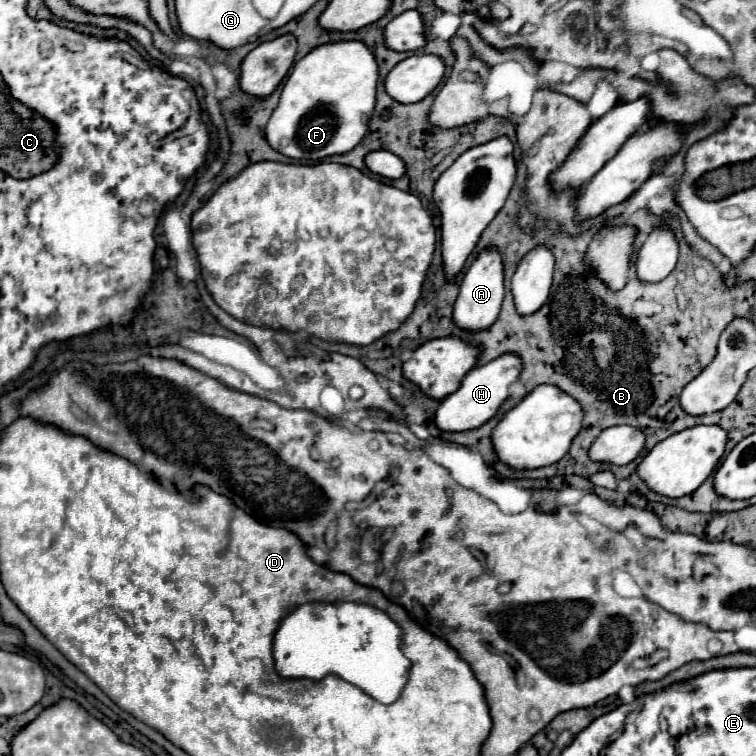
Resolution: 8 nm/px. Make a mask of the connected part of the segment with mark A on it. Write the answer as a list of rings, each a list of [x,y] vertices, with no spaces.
[[[488,248],[484,252],[478,254],[478,258],[474,260],[474,264],[468,268],[468,272],[464,274],[464,280],[460,284],[460,292],[458,298],[454,302],[454,312],[452,312],[452,320],[460,330],[466,332],[480,332],[480,330],[488,330],[500,312],[502,306],[502,298],[504,298],[504,270],[502,270],[502,258],[498,254],[498,250]]]

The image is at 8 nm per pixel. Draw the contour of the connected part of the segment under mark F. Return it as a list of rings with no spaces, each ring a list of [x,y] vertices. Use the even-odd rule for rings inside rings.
[[[336,42],[314,48],[294,64],[280,102],[266,126],[268,144],[294,160],[322,160],[350,152],[366,134],[376,104],[378,64],[362,42]]]

